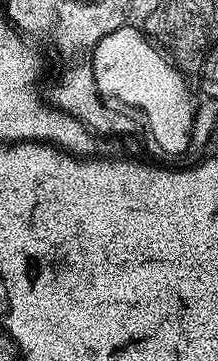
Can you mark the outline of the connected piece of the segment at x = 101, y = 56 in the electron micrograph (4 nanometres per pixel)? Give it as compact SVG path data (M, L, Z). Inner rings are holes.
M126 23L121 28L105 35L92 46L89 68L94 75L101 96L113 97L125 105L141 109L147 119L149 131L156 145L169 155L186 154L189 150L192 121L195 114L195 100L179 70L160 48L138 27Z

